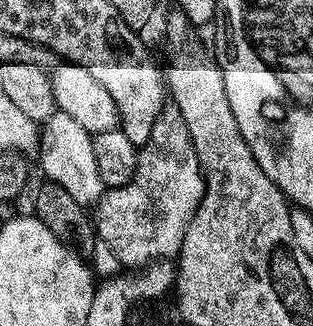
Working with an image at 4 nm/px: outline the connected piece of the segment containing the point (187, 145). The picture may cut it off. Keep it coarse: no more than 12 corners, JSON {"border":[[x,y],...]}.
{"border":[[174,105],[93,211],[124,268],[171,261],[203,196]]}

